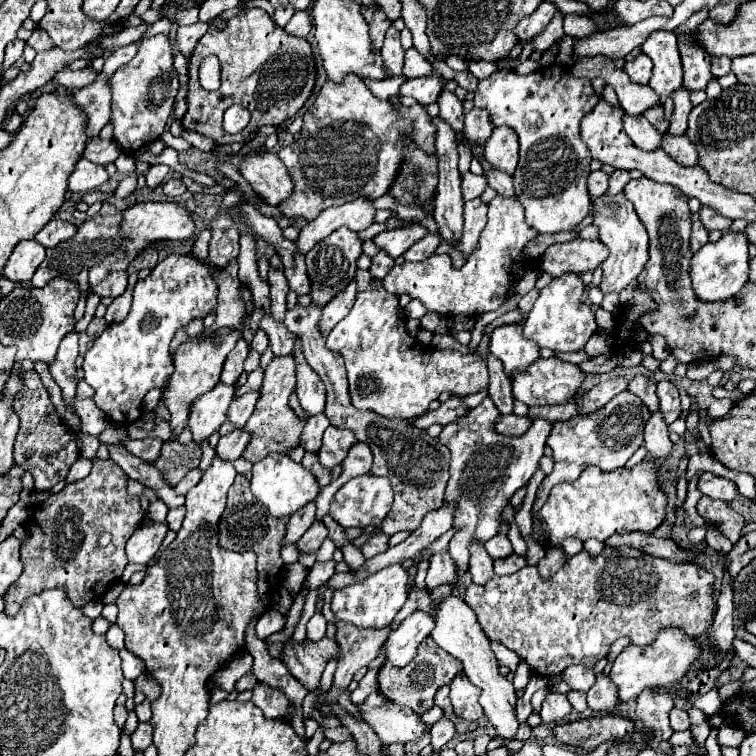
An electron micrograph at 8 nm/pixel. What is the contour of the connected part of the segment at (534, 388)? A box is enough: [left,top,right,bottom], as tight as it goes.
[512,358,586,406]

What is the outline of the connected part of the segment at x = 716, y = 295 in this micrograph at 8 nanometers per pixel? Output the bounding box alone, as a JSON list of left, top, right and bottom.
[690,232,748,302]

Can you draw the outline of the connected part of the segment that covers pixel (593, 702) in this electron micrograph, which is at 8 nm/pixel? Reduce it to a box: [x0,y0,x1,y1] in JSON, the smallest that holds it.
[588,672,618,712]

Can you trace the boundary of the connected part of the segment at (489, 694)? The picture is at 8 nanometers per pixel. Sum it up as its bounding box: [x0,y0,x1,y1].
[394,588,518,744]

